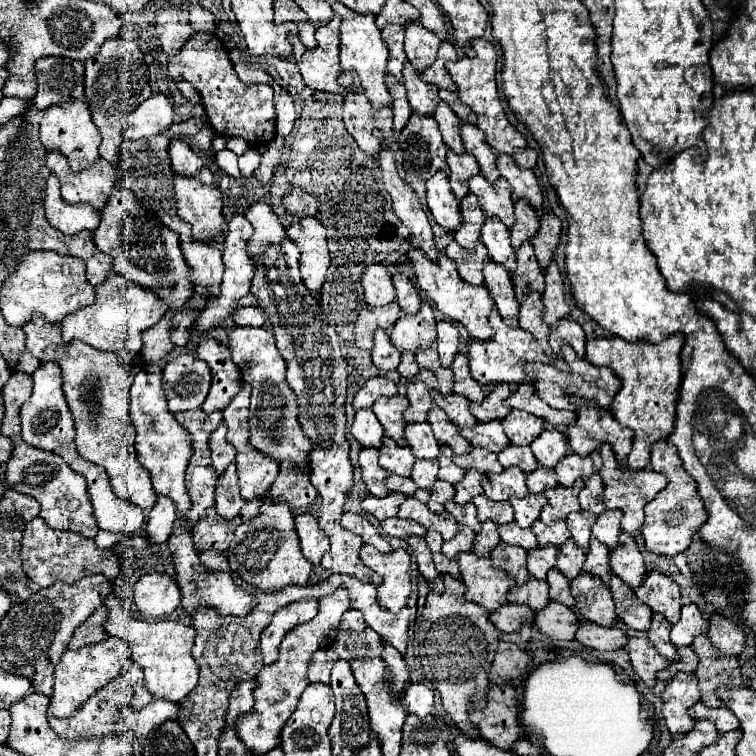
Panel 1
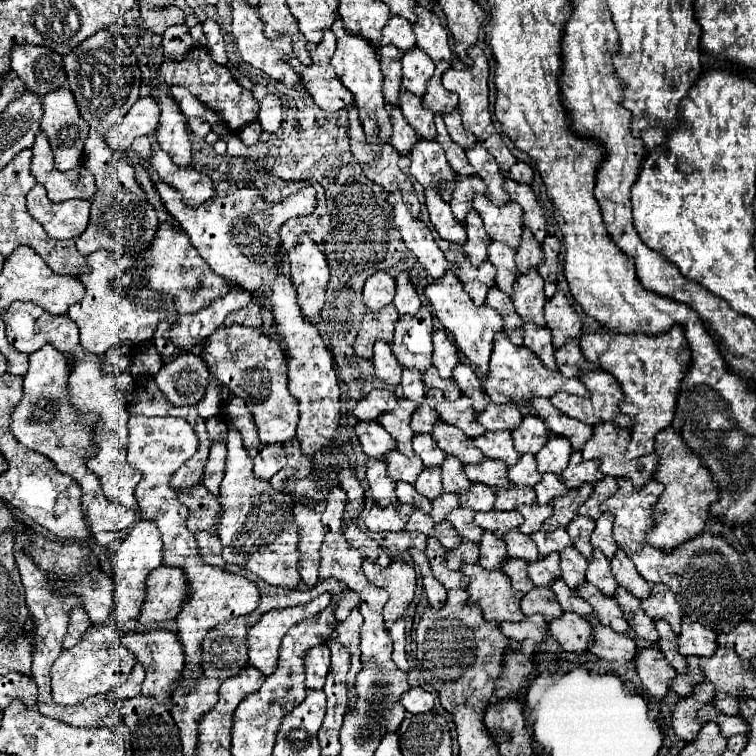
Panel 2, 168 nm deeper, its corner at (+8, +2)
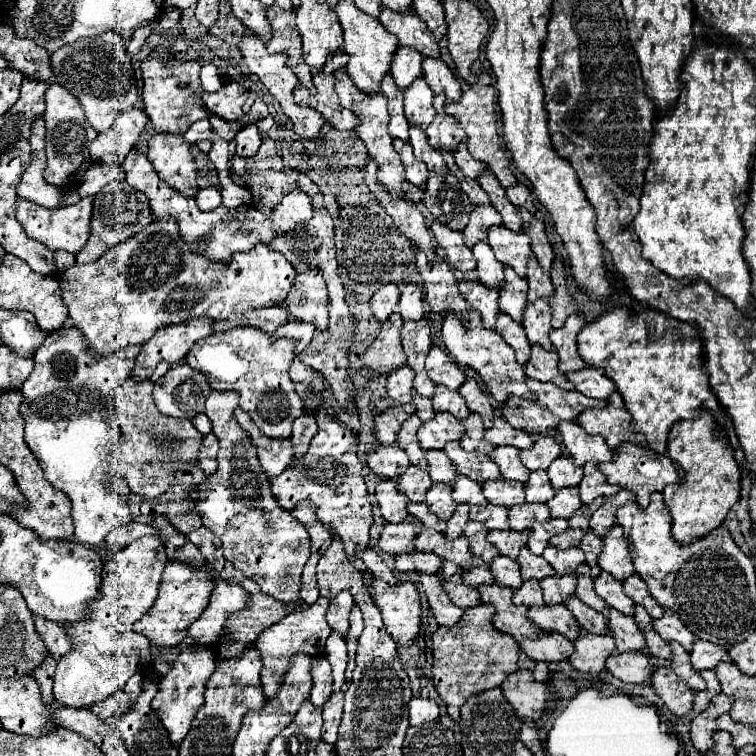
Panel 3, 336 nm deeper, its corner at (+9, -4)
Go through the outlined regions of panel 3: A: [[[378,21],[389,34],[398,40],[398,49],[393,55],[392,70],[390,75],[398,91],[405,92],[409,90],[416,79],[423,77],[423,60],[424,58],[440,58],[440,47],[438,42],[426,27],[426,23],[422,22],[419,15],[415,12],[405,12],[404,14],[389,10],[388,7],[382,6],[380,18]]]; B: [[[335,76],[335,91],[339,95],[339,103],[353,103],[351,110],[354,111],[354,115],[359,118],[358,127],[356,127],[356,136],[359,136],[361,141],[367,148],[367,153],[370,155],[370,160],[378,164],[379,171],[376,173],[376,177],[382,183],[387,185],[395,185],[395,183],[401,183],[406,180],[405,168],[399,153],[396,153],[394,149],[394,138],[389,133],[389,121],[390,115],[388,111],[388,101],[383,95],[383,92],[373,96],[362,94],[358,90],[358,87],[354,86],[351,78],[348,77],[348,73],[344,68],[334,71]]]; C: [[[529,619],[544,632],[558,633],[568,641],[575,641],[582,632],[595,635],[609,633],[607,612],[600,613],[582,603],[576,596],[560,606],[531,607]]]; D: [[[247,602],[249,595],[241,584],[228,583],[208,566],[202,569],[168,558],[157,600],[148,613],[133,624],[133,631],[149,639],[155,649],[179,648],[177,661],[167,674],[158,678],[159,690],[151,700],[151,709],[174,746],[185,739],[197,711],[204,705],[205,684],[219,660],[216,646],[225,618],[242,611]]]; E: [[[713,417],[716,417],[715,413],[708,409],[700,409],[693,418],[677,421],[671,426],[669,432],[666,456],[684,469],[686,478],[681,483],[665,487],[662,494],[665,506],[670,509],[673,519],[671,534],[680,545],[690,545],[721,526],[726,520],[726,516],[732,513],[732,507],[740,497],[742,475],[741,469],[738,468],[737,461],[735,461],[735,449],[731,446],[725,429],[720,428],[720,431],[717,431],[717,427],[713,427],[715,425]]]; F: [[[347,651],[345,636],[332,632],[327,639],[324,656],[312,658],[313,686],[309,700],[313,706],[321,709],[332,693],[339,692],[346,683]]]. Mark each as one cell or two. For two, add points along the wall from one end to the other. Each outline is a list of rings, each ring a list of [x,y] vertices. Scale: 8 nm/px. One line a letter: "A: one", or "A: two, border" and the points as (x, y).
A: two, border (398, 46), (408, 46), (424, 57)
B: one
C: two, border (564, 603), (573, 617), (582, 631)
D: two, border (218, 578), (215, 580), (207, 606), (188, 627), (187, 634), (178, 646)
E: one
F: two, border (324, 656), (331, 668), (331, 687), (334, 691)

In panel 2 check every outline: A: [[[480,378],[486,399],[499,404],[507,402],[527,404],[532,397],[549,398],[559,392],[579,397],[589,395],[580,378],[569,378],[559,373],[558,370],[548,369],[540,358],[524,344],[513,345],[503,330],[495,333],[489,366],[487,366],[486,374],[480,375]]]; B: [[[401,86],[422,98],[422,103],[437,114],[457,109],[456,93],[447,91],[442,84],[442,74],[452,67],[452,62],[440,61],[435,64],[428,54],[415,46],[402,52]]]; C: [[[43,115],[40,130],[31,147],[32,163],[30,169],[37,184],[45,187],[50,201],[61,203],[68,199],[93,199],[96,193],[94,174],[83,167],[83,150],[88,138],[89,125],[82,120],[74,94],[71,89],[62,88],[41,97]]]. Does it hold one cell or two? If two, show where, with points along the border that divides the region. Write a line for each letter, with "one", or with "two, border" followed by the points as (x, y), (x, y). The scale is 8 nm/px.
A: one
B: two, border (436, 64), (432, 74), (425, 83), (422, 95)
C: two, border (41, 132), (46, 136), (49, 143), (56, 168), (64, 171), (81, 165)

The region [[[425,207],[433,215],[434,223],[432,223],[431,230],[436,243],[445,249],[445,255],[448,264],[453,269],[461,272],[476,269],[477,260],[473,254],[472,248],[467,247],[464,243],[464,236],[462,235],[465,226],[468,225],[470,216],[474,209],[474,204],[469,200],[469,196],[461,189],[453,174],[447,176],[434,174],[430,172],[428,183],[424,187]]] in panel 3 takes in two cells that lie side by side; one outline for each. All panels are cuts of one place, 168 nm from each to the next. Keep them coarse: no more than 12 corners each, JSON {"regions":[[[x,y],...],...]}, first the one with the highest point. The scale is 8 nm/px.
{"regions":[[[430,172],[425,207],[451,231],[465,230],[474,204],[453,174]],[[434,220],[431,230],[448,264],[461,272],[476,269],[472,248],[460,231]]]}

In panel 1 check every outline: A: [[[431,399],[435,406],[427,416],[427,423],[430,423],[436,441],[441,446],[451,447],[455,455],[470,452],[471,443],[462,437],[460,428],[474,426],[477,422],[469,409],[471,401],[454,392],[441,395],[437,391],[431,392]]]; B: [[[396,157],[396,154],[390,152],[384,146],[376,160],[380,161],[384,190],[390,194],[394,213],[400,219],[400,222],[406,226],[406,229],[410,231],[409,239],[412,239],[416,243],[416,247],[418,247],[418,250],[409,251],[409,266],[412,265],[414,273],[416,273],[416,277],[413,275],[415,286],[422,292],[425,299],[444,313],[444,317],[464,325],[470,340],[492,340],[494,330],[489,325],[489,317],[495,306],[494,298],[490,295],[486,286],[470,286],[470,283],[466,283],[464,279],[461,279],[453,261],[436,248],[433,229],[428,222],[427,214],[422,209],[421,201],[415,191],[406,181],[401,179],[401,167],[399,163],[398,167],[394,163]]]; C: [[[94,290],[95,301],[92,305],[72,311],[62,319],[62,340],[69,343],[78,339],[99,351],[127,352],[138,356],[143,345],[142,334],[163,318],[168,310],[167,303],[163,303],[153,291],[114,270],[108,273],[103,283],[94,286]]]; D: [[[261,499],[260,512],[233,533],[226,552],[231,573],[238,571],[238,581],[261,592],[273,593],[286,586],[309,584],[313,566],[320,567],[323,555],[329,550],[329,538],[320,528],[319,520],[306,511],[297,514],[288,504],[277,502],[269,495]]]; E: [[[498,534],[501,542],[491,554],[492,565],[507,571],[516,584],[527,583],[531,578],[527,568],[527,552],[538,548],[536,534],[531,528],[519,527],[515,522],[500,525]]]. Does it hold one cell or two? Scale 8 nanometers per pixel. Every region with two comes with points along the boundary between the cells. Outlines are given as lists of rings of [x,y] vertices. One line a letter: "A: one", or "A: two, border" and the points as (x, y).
A: two, border (435, 406), (439, 406), (459, 428)
B: two, border (418, 250), (422, 250), (432, 260), (436, 260), (442, 253)
C: one
D: two, border (296, 513), (294, 516), (294, 530), (297, 533), (301, 553), (313, 565)
E: two, border (501, 542), (520, 546), (526, 552)

